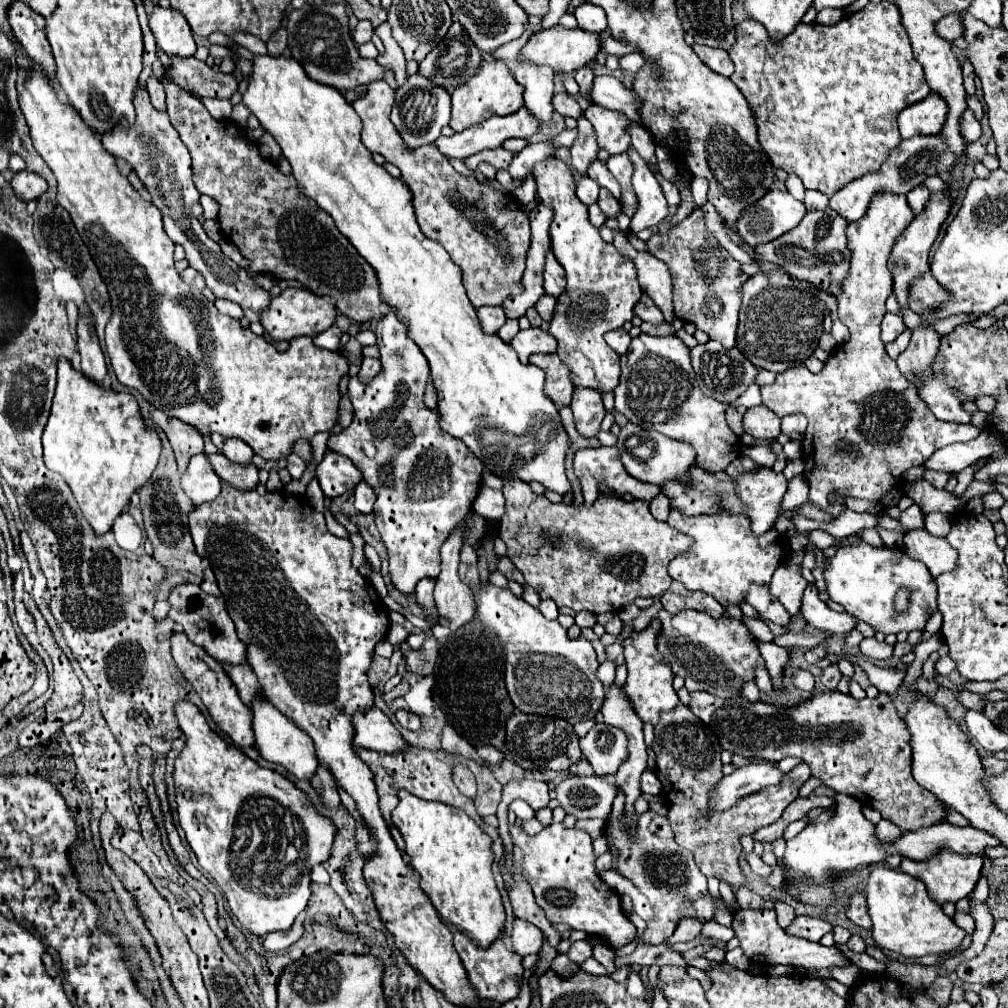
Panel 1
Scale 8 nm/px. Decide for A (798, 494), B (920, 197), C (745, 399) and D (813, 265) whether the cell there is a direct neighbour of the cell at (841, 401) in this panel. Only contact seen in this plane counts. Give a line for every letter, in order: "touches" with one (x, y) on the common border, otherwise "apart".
A: touches (808, 487)
B: touches (909, 205)
C: touches (760, 395)
D: touches (849, 262)

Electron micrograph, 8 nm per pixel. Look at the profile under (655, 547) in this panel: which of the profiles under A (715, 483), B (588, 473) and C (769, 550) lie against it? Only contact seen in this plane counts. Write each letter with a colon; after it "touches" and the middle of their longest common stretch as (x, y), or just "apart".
A: apart
B: touches (601, 495)
C: touches (681, 554)

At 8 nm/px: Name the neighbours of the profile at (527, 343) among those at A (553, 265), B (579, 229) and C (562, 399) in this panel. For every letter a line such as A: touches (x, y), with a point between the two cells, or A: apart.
A: apart
B: touches (555, 339)
C: touches (541, 353)

